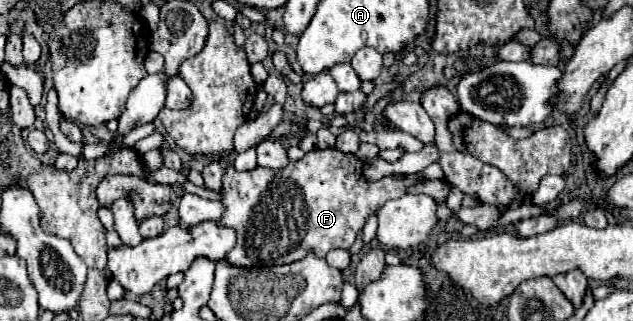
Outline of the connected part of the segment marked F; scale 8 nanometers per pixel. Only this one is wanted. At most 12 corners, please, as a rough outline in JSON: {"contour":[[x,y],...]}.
{"contour":[[311,150],[223,174],[219,224],[239,268],[349,250],[417,176],[369,184]]}

